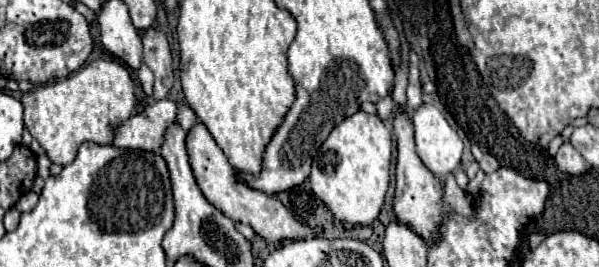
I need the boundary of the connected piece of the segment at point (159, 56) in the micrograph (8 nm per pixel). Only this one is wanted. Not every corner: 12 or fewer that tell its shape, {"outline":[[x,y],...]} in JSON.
{"outline":[[144,30],[142,62],[154,74],[154,100],[174,82],[166,34]]}

